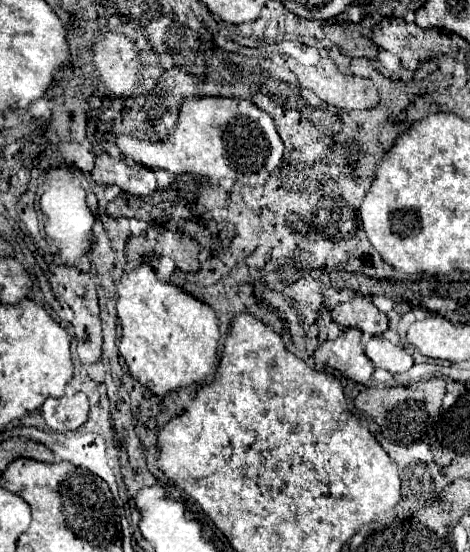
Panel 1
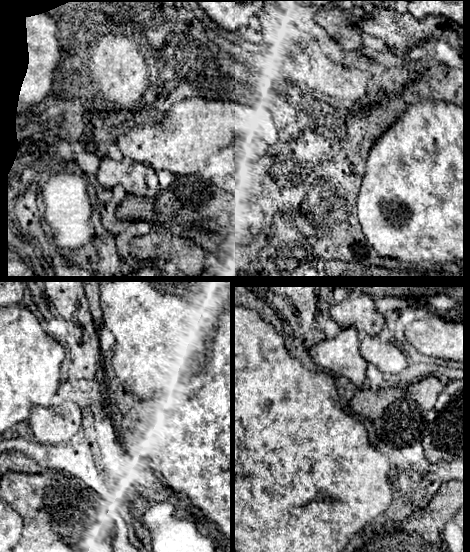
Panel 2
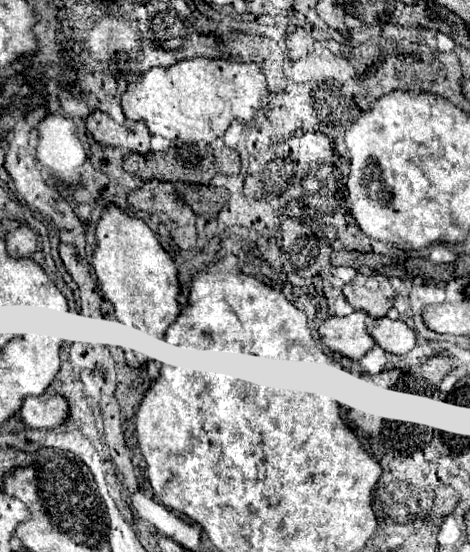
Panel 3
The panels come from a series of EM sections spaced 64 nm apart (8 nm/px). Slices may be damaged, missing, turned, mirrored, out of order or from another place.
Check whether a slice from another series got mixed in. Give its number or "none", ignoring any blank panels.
none

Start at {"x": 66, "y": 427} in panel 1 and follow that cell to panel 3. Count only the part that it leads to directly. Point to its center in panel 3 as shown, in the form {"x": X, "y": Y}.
{"x": 41, "y": 412}

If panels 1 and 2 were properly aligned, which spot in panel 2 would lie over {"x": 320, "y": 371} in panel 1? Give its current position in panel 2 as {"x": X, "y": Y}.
{"x": 315, "y": 374}

